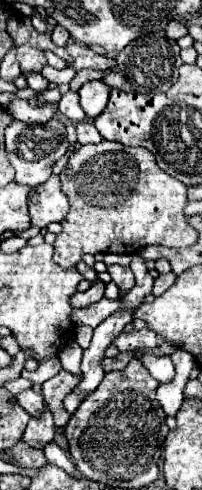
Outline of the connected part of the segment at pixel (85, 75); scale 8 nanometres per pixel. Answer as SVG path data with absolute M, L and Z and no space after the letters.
M82 69L76 73L76 77L72 79L70 83L70 89L72 91L78 91L86 81L101 80L106 73L103 71L92 71L92 69Z

